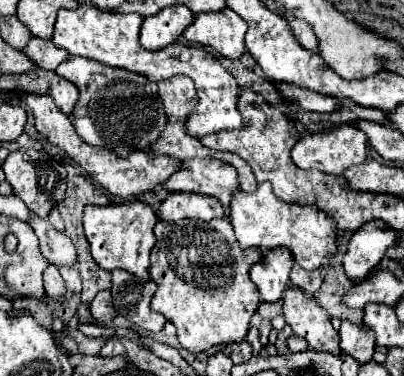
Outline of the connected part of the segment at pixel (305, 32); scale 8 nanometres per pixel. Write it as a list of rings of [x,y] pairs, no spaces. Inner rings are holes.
[[[286,17],[286,19],[288,19],[288,23],[290,23],[296,39],[300,41],[300,45],[304,45],[304,47],[310,49],[310,51],[316,51],[316,35],[312,33],[310,25],[304,23],[304,21],[296,21],[294,17]]]

